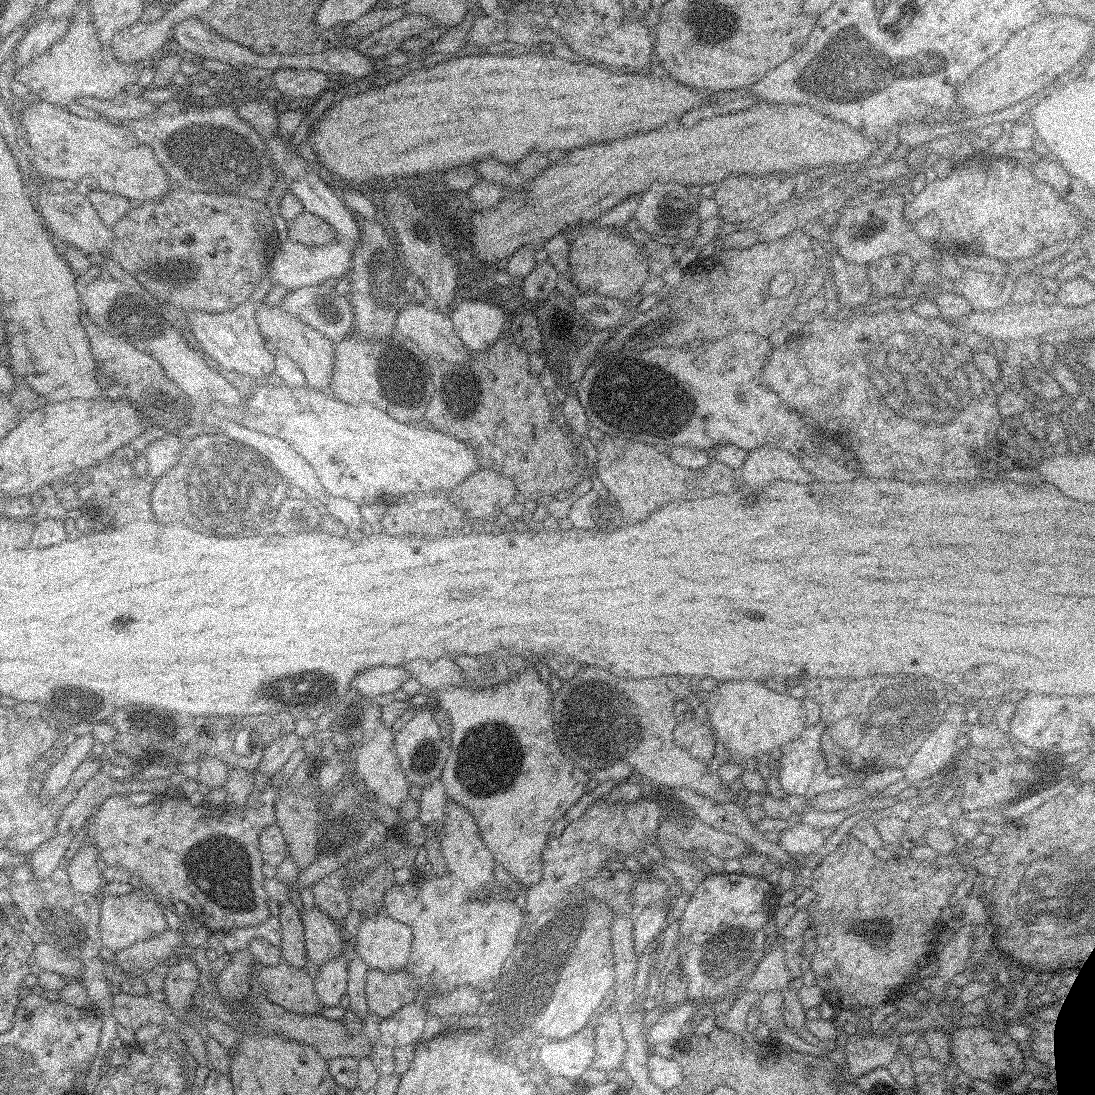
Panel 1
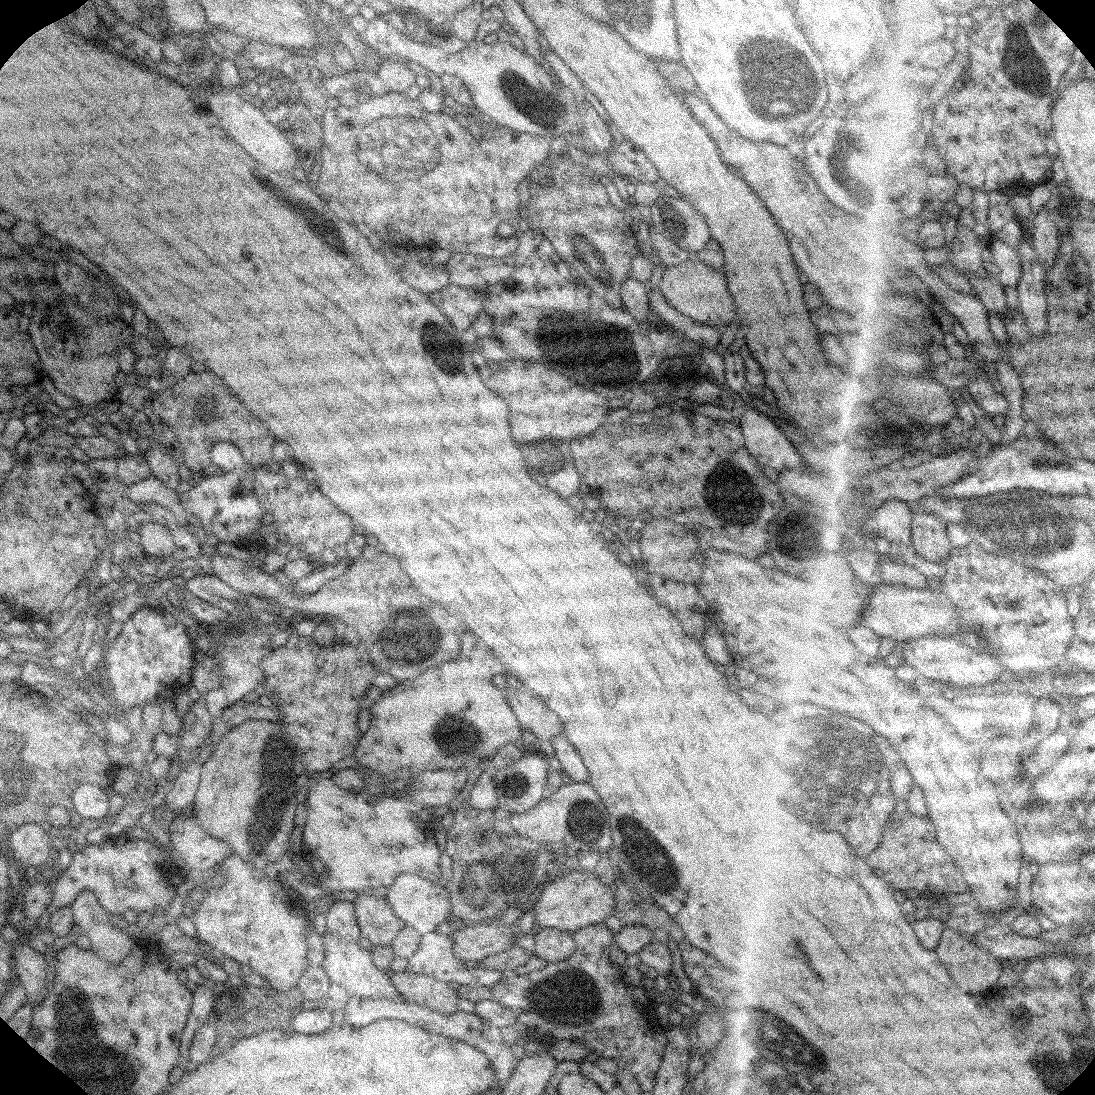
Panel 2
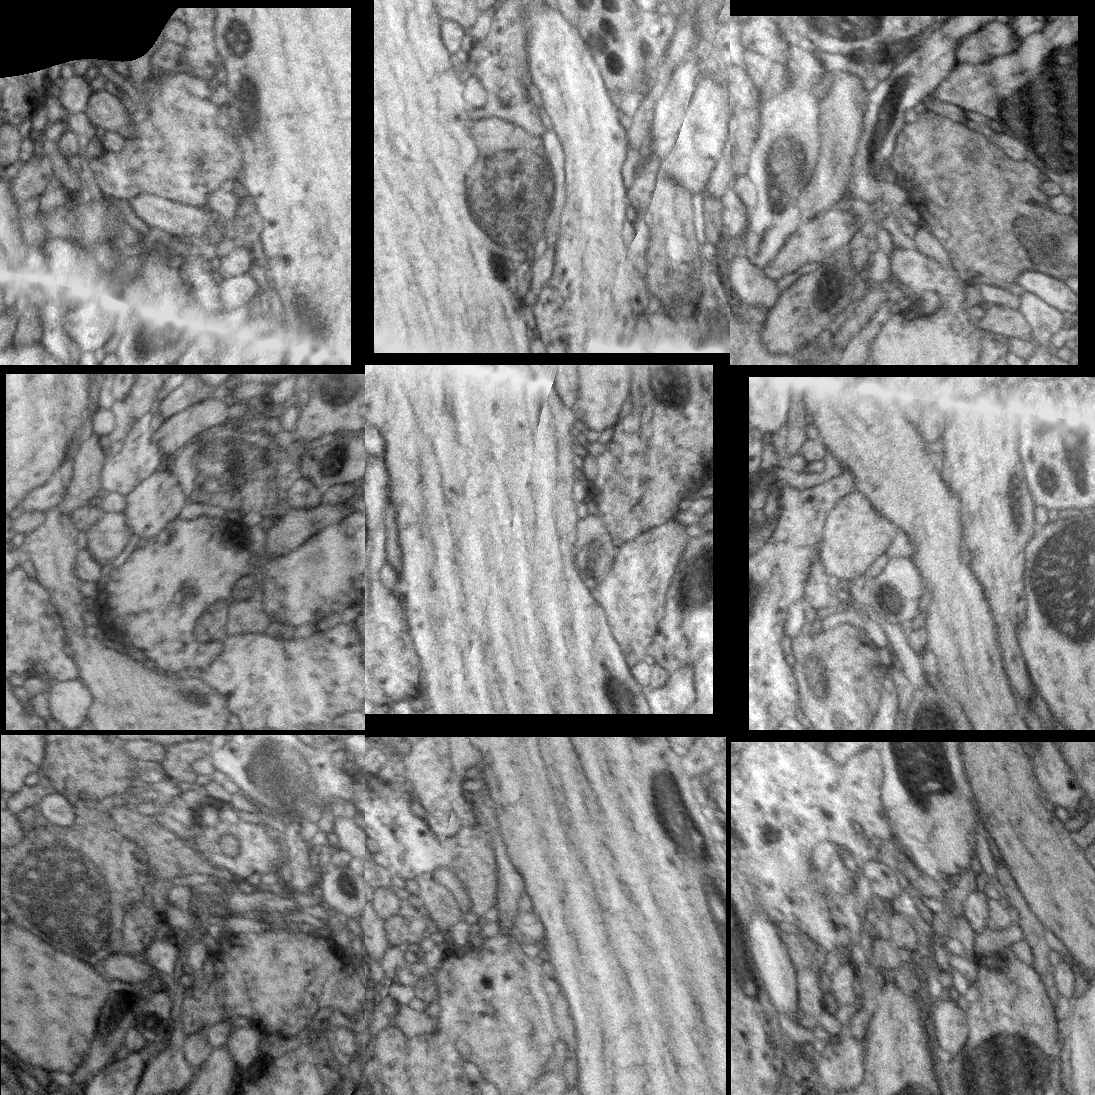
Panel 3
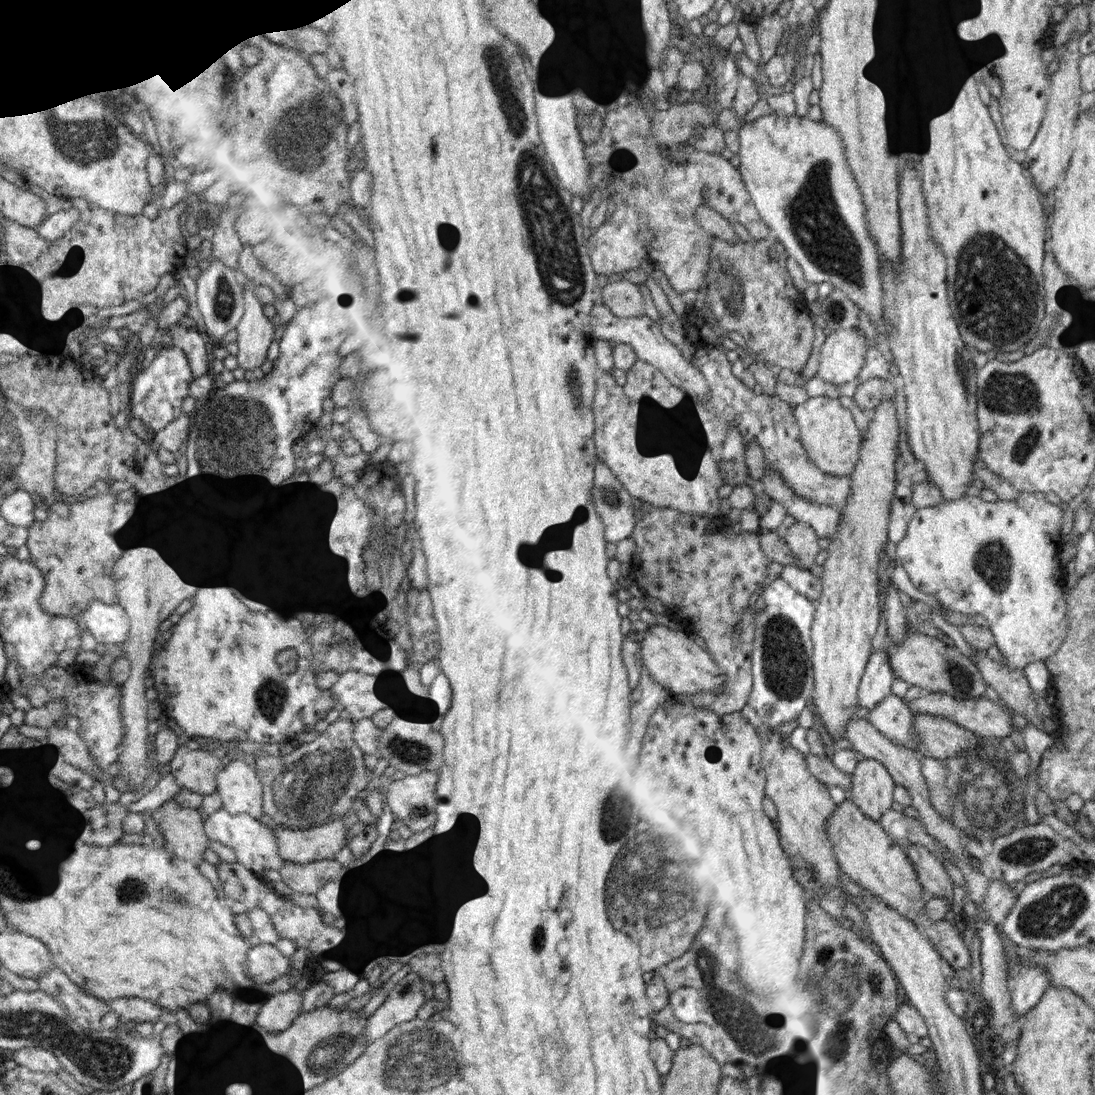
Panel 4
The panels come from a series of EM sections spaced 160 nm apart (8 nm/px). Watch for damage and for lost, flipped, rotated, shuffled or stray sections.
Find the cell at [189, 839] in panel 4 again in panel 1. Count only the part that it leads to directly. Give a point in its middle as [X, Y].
[287, 988]

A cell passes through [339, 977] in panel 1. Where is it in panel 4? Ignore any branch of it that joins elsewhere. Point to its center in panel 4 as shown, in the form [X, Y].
[255, 846]

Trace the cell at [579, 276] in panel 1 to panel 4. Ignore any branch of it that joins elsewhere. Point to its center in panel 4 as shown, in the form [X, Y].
[829, 434]

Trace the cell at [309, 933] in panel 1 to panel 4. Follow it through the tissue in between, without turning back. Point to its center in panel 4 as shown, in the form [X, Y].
[297, 846]

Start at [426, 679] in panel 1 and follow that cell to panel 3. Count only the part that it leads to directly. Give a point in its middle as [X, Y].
[374, 624]

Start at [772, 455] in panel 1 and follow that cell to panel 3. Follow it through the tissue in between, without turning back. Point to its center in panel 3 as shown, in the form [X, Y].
[665, 703]

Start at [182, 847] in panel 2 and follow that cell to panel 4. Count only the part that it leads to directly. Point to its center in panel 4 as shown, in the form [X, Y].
[108, 623]

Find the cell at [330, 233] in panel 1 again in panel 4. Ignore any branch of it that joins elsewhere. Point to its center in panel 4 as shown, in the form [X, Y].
[871, 789]

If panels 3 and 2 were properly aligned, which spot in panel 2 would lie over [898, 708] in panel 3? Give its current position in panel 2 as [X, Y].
[586, 161]

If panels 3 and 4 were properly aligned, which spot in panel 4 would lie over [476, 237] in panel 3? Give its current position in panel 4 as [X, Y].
[602, 858]

